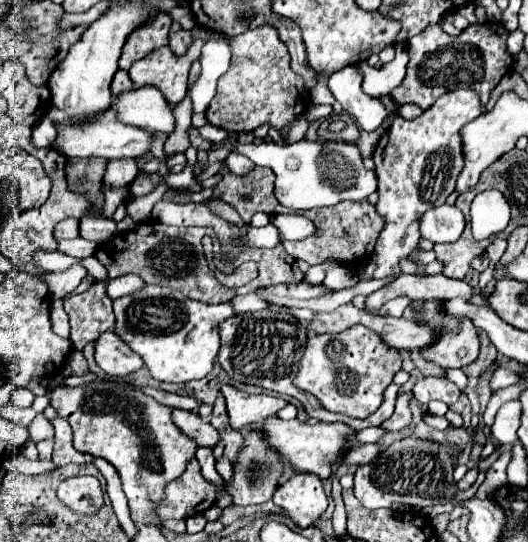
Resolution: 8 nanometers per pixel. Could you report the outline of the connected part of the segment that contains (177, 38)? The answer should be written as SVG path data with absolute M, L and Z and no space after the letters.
M178 30L170 34L170 48L174 54L184 54L192 44L192 32L190 30Z

